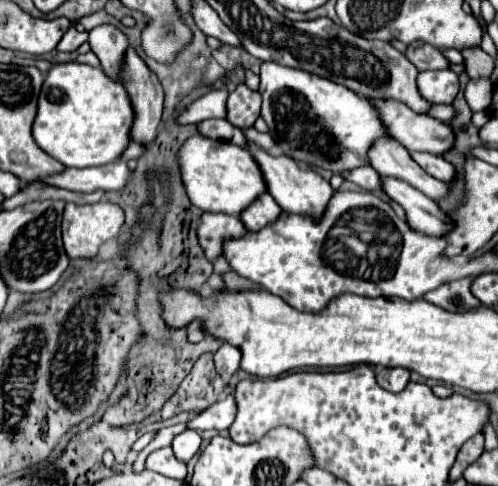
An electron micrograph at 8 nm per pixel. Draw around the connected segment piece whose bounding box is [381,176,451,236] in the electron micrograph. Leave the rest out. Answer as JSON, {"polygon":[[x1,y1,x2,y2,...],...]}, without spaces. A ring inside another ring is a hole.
{"polygon":[[381,178,383,192,389,196,389,200,395,200,405,208,407,222,413,230,423,232,427,236,445,236,451,230,451,220,447,218,447,214,441,212,439,206,423,192,397,178]]}

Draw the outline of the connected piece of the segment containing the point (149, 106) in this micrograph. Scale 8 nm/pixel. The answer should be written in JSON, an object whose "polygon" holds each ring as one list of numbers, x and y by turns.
{"polygon":[[129,48,125,54,123,78,127,78,123,86,131,98,131,108,135,110,131,140,149,146,155,140,157,126,161,122,163,88,157,76,145,66,145,62,135,54,133,48]]}

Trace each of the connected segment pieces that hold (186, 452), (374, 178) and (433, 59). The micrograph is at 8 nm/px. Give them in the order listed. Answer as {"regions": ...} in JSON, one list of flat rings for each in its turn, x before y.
{"regions":[[[187,430,187,432,181,432,179,436,175,436,171,446,173,446,173,452,179,460,189,462,201,448,201,436,193,430]],[[363,166,359,170,347,170,347,174,341,174,343,180,349,180,357,186,361,186,363,190,381,190,379,186,379,174,371,168,371,166]],[[413,42,407,48,407,58,417,66,419,72,449,68,449,60,437,48,433,48,425,42]]]}

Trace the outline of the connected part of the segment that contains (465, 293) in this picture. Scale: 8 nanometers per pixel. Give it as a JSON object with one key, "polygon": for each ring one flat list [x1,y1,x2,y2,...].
{"polygon":[[459,278,455,282,447,282,439,286,439,290,431,290,431,294,425,294,423,300,447,310,447,312,467,312,473,308,479,308,481,302,475,300,475,296,469,290,473,278]]}

